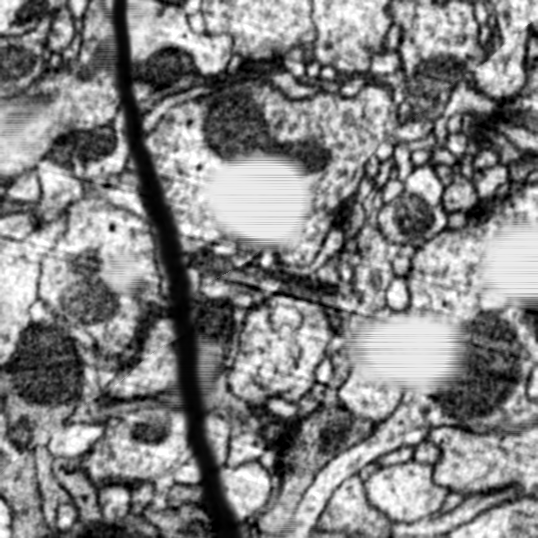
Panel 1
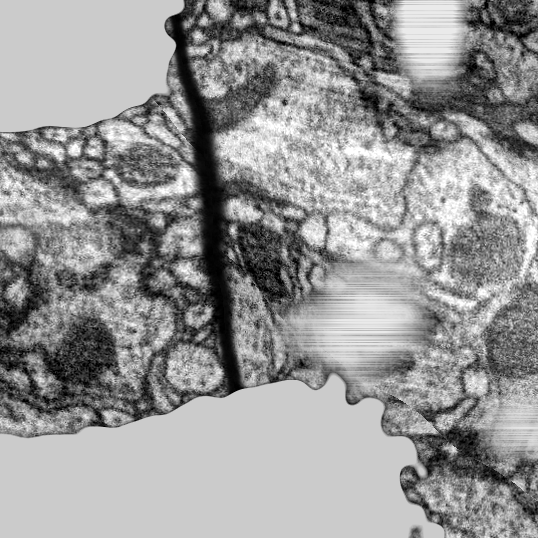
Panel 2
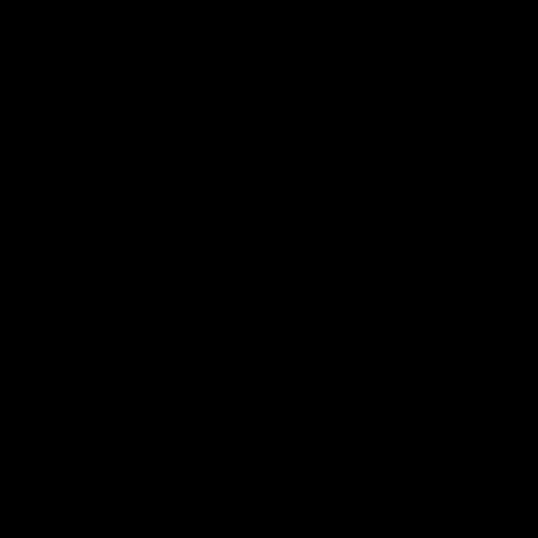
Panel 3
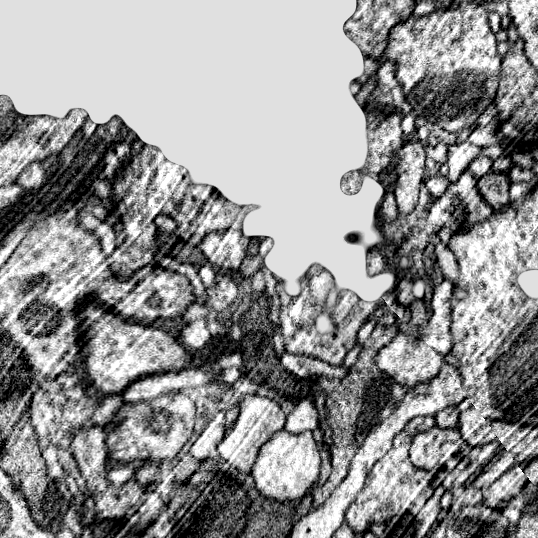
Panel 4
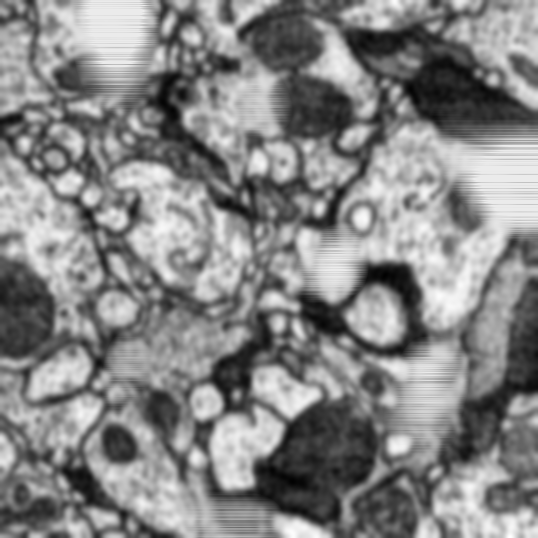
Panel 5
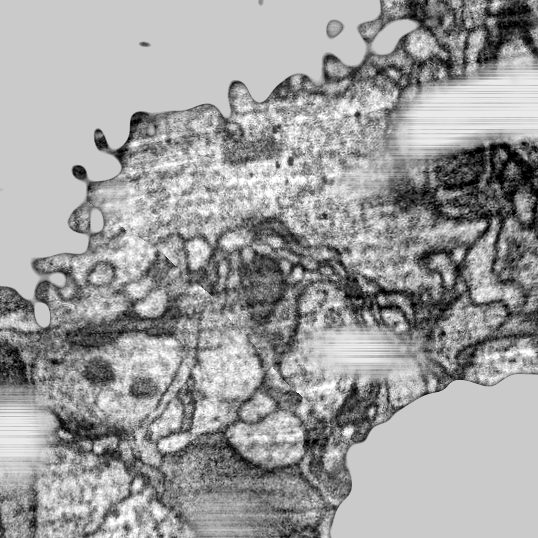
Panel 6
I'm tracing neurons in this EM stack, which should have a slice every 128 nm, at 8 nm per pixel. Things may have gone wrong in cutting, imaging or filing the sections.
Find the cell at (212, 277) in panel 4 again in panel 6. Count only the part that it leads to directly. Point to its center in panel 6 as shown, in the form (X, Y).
(197, 252)

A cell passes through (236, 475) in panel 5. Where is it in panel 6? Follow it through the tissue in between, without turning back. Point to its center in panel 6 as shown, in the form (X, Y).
(278, 441)

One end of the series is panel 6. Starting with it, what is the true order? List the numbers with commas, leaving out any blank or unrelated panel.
6, 2, 1, 4, 5

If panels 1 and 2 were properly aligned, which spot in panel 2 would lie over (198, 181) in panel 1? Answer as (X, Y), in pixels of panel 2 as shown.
(291, 136)

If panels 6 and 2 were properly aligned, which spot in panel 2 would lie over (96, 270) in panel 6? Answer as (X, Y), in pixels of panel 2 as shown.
(384, 245)

